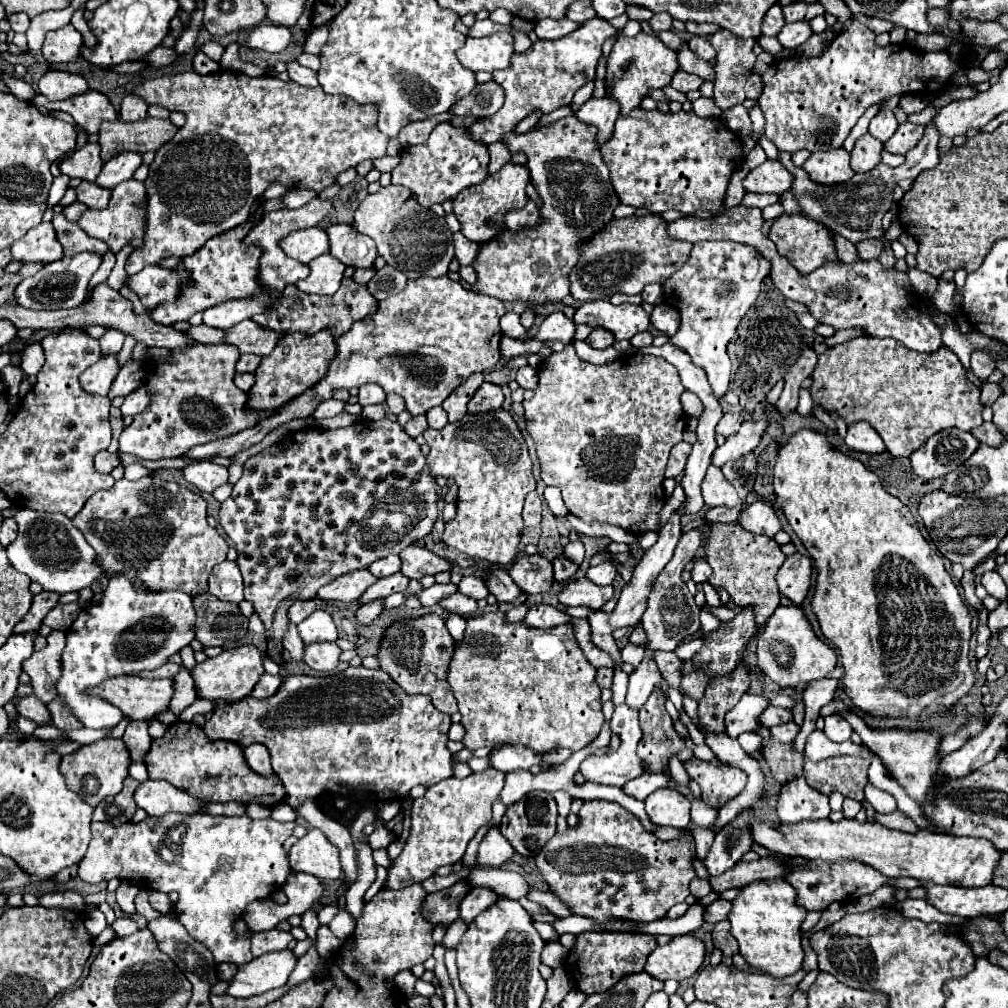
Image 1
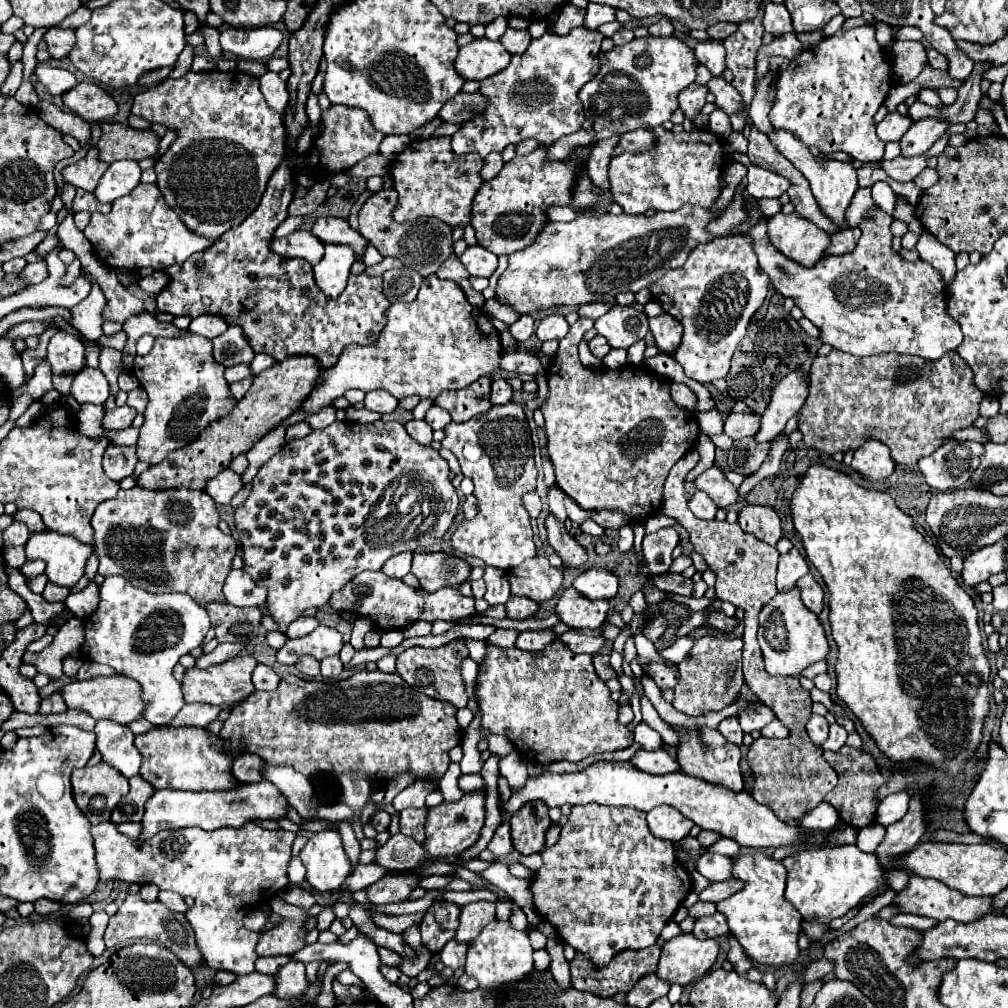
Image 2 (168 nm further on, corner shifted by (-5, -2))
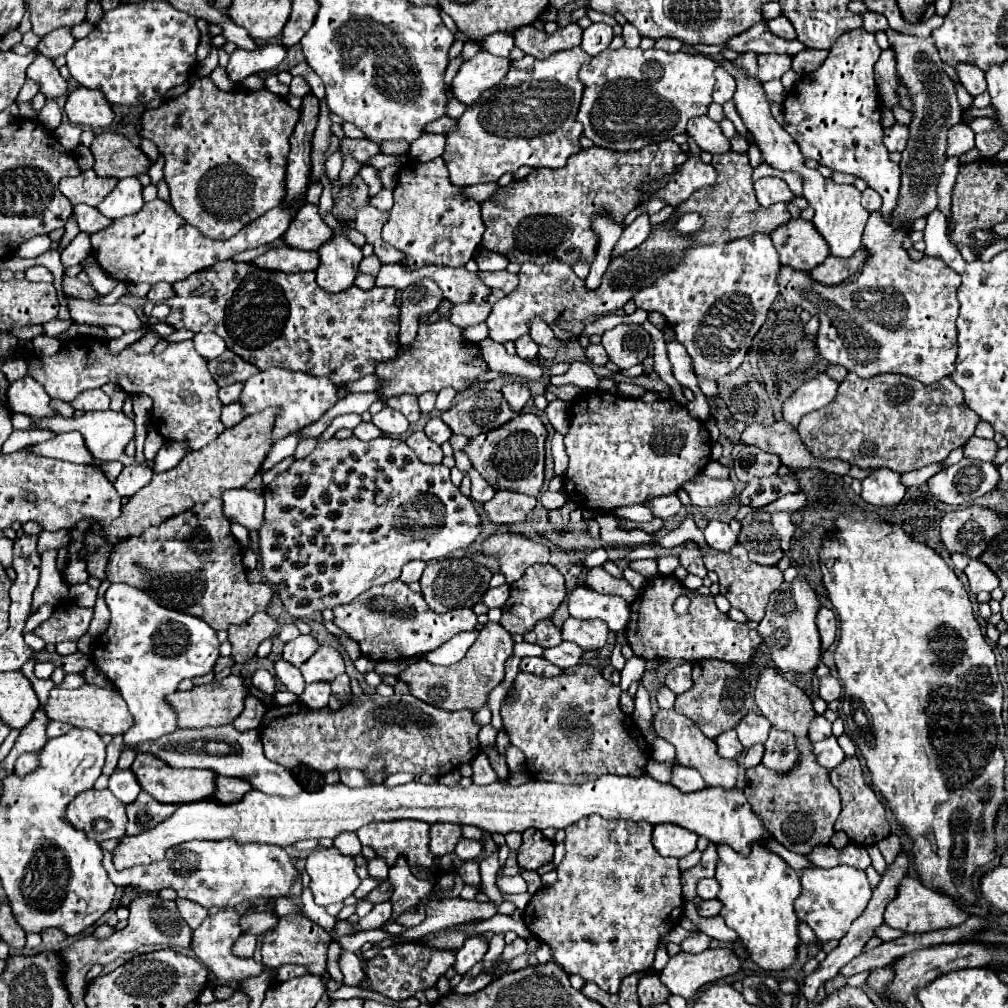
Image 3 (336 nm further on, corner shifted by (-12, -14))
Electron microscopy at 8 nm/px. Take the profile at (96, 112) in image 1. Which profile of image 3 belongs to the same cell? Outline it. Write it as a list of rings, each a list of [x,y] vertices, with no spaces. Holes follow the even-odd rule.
[[[77,86],[69,94],[65,112],[73,124],[89,126],[89,128],[105,128],[115,118],[111,104],[105,100],[103,92],[85,86]]]

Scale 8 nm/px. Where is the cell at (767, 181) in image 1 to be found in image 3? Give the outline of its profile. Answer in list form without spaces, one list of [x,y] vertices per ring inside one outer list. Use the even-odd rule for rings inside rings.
[[[759,178],[755,182],[757,202],[761,206],[771,206],[777,202],[791,202],[795,196],[789,190],[789,186],[779,178]]]

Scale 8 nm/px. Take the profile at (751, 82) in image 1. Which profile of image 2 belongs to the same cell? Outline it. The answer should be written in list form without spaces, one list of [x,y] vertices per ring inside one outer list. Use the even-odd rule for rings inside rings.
[[[796,32],[782,34],[774,38],[772,44],[762,46],[758,50],[758,62],[756,62],[756,80],[760,80],[768,72],[768,58],[770,56],[786,56],[786,58],[796,58],[802,52],[802,42],[796,38]]]

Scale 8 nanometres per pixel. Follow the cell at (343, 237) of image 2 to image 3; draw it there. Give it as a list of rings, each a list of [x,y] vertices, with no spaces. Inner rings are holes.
[[[305,204],[301,212],[297,212],[297,220],[293,220],[293,228],[285,232],[283,242],[289,248],[299,250],[317,250],[325,240],[329,240],[331,228],[323,222],[315,204]]]

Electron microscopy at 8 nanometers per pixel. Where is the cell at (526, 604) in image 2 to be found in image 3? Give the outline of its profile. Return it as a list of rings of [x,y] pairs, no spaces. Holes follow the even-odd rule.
[[[547,618],[547,620],[541,620],[537,622],[537,626],[525,634],[525,640],[527,642],[533,642],[533,644],[539,644],[543,648],[553,648],[557,644],[561,644],[561,630],[553,626],[553,622]]]

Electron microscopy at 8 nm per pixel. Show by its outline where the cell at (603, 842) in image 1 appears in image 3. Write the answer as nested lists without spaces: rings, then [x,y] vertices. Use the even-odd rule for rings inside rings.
[[[585,816],[581,818],[577,824],[571,824],[565,828],[565,860],[559,864],[557,874],[559,880],[553,886],[541,888],[531,902],[525,908],[525,926],[529,928],[529,932],[533,934],[533,938],[549,944],[555,962],[567,972],[567,974],[577,974],[587,982],[595,982],[599,988],[603,988],[609,994],[615,994],[619,990],[619,984],[625,976],[635,974],[635,972],[647,972],[653,966],[653,958],[655,958],[655,950],[659,946],[659,936],[673,930],[683,914],[683,892],[681,892],[681,880],[679,880],[679,868],[677,868],[677,860],[665,860],[663,856],[657,856],[657,850],[651,844],[651,832],[653,826],[645,824],[645,822],[633,822],[633,820],[603,820],[601,816]]]

